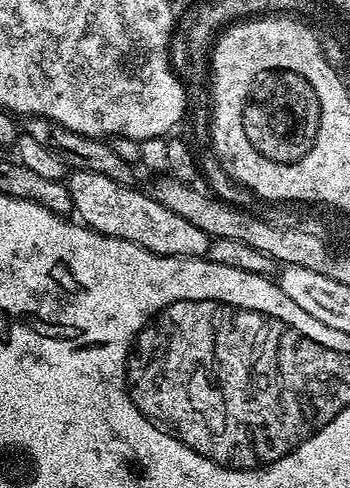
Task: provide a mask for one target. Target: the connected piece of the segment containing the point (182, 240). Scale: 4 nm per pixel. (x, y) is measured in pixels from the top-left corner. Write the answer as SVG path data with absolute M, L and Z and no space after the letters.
M72 171L66 181L69 204L80 221L92 232L112 236L114 240L124 240L155 256L182 256L184 258L206 257L212 237L205 234L193 222L165 210L146 191L138 192L138 187L121 185L103 174Z

